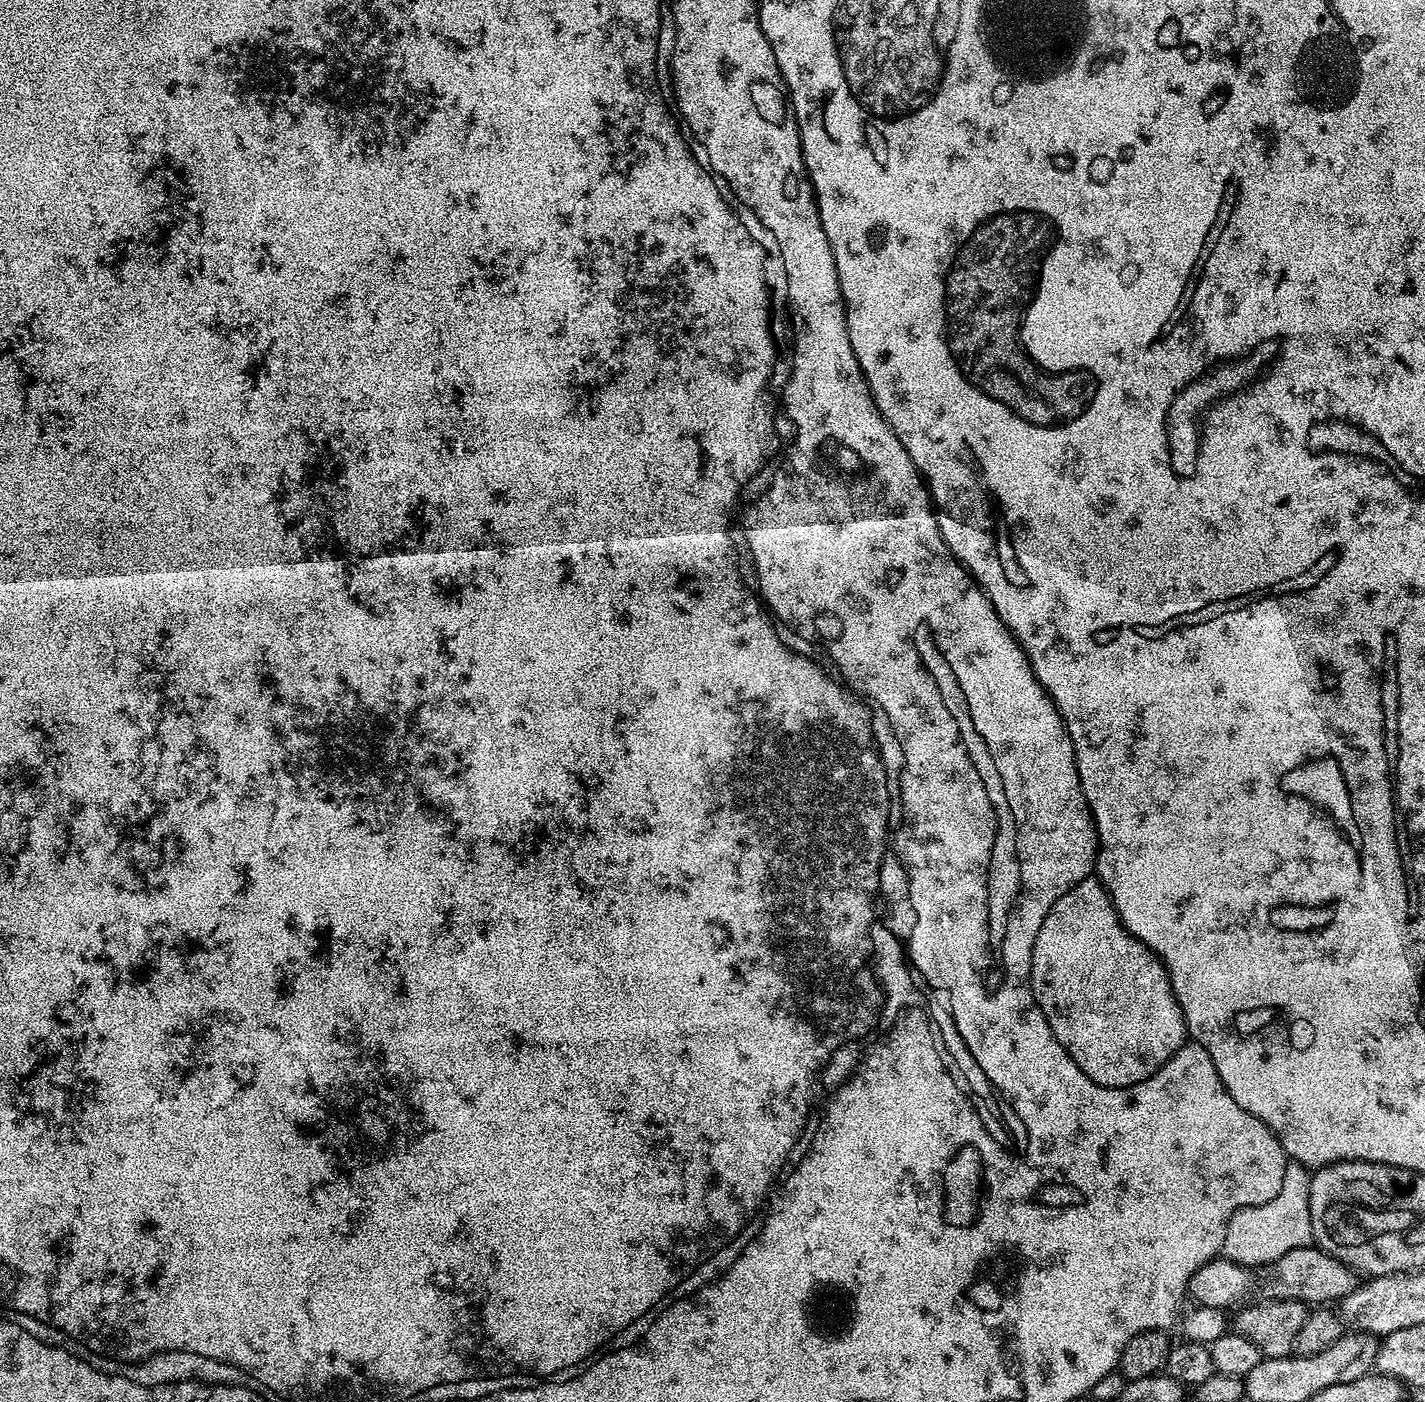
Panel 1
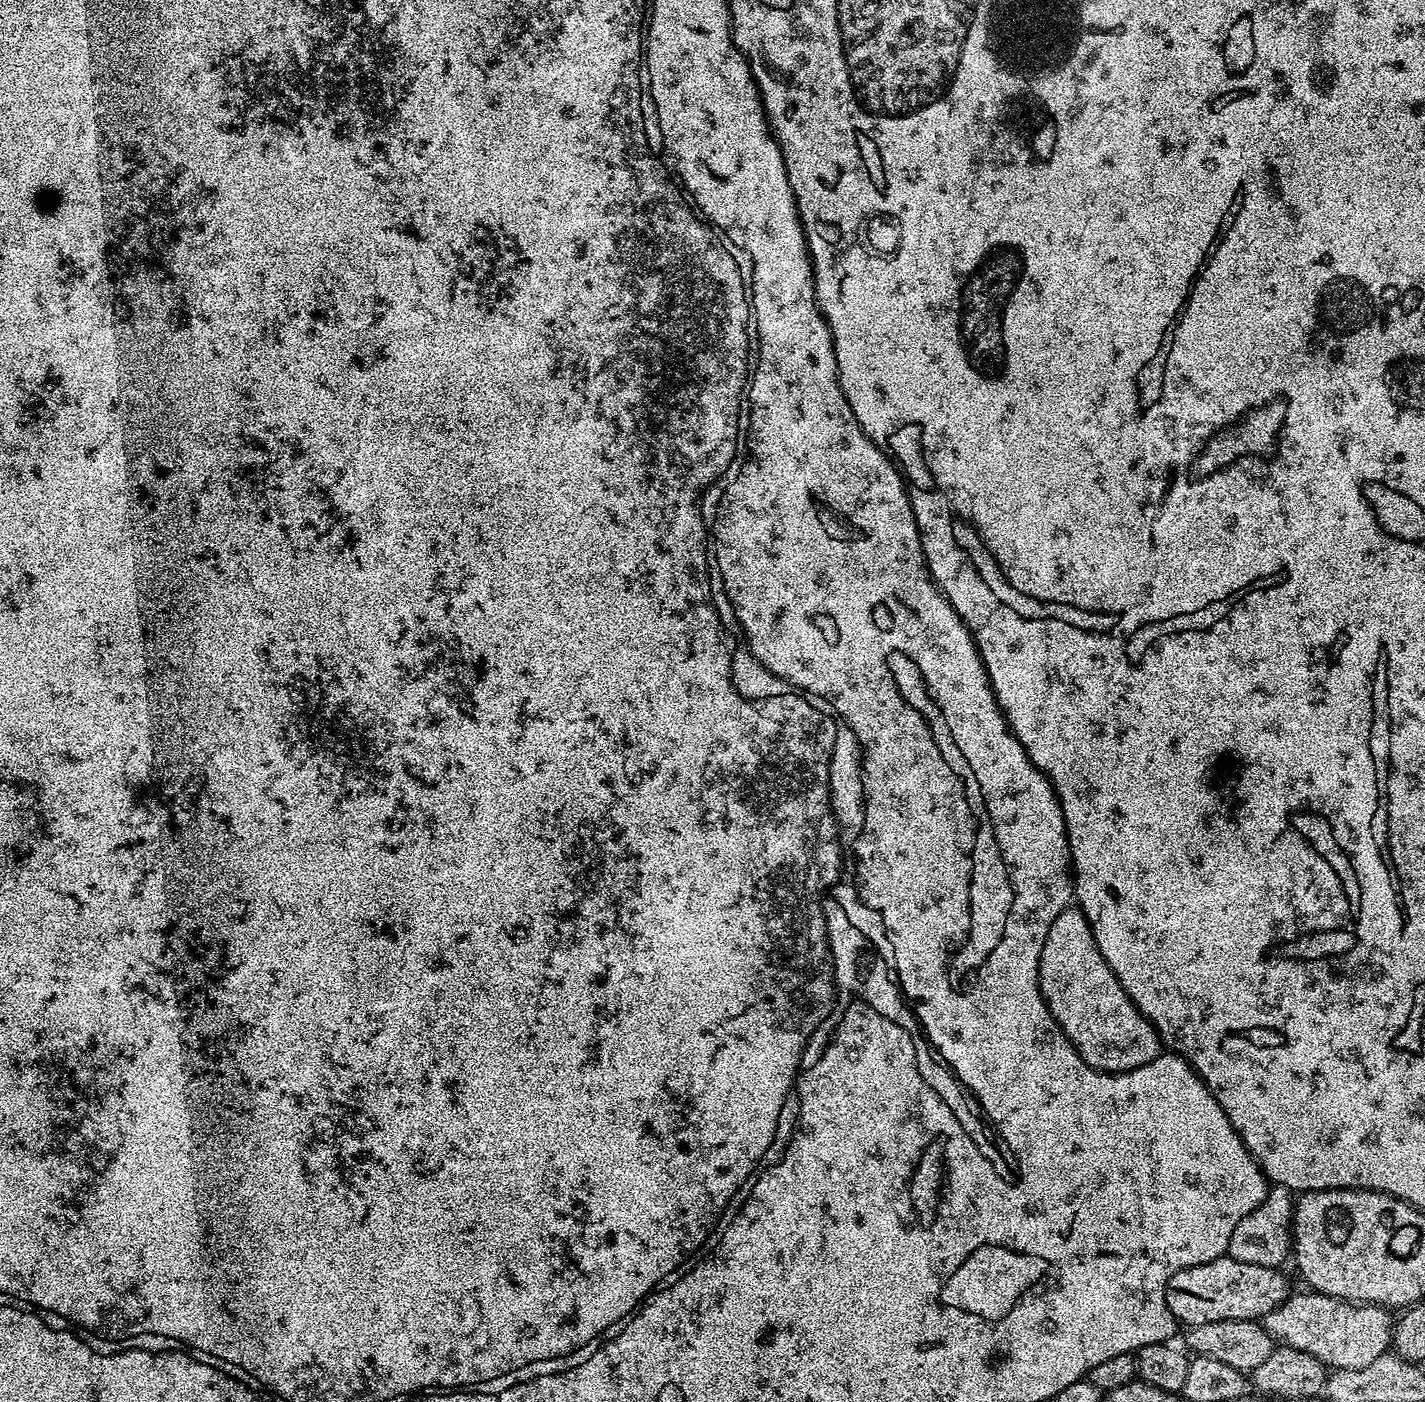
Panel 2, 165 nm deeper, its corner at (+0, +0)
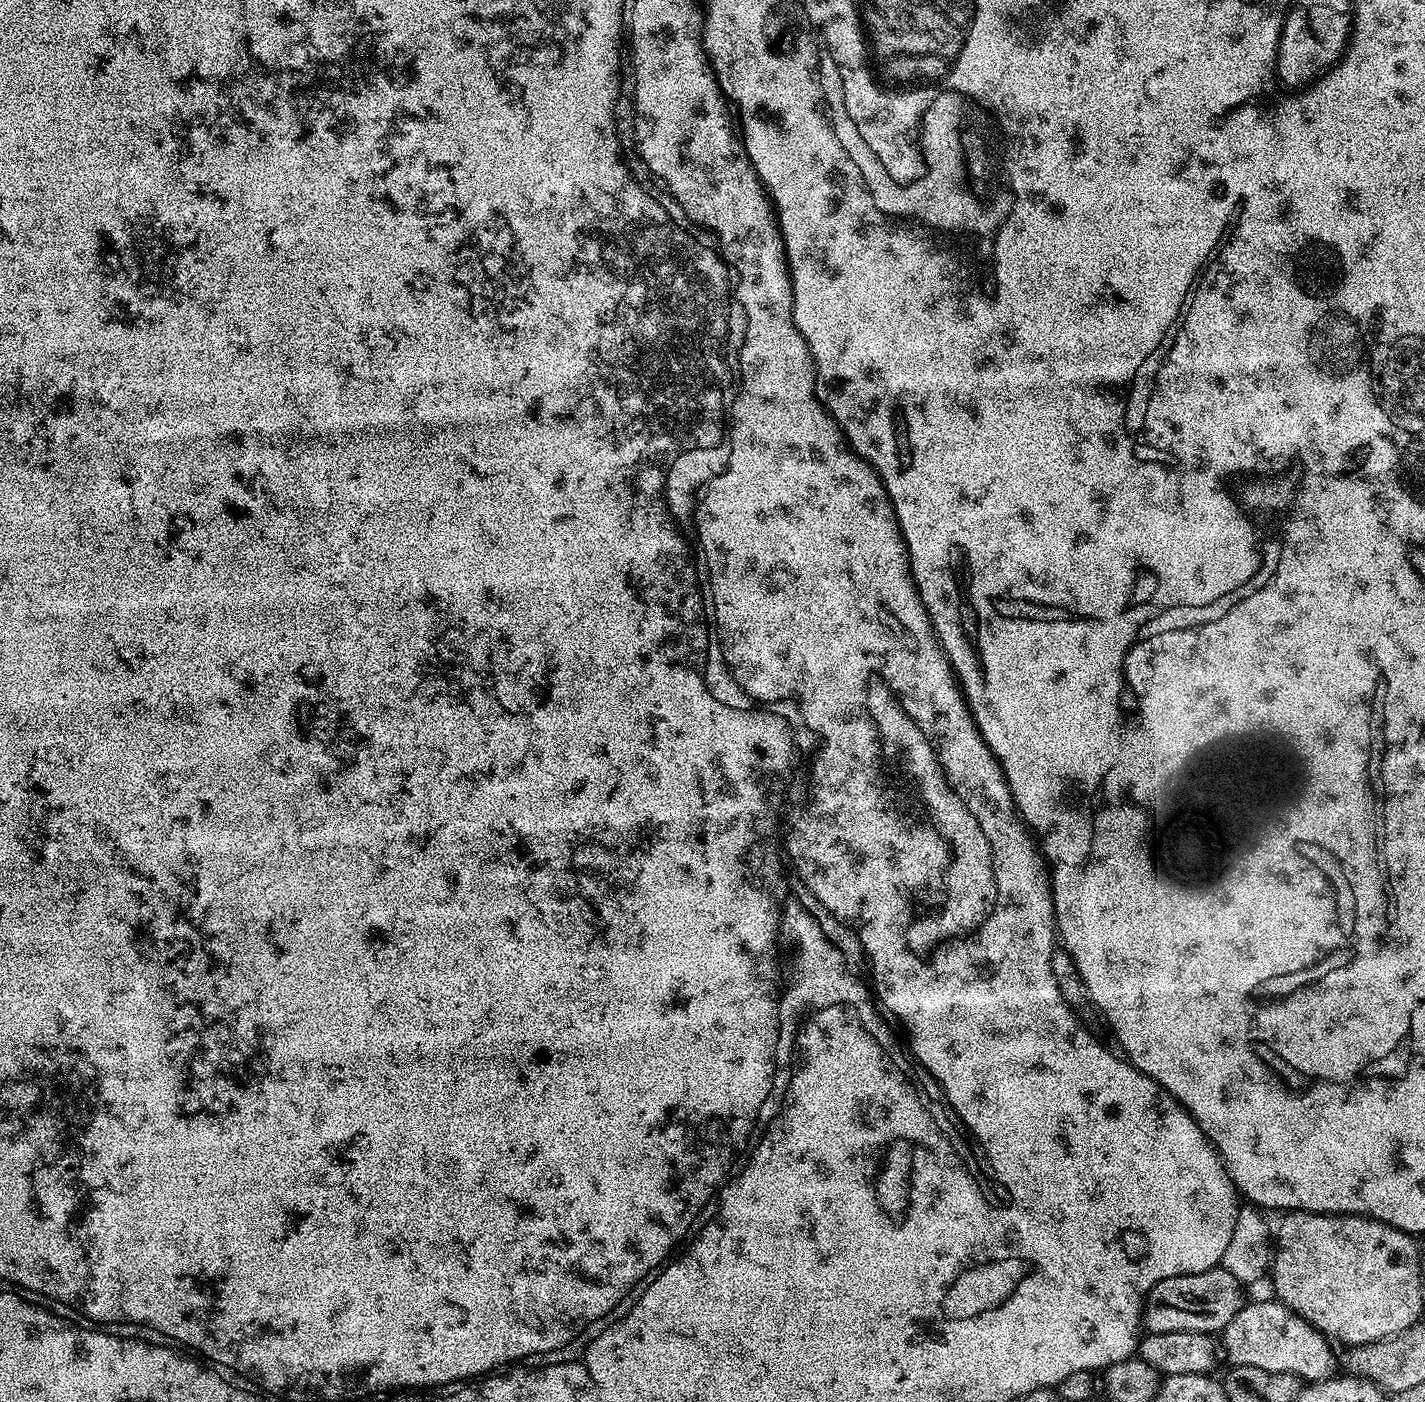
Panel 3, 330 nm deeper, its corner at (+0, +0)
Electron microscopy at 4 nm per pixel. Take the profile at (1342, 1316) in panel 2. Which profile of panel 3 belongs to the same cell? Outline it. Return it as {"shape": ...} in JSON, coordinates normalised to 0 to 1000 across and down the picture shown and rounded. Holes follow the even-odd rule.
{"shape":[[[893,926],[882,930],[874,929],[859,947],[858,955],[858,964],[862,966],[862,974],[883,974],[883,977],[891,977],[894,980],[912,981],[915,986],[932,984],[939,973],[932,954]]]}

